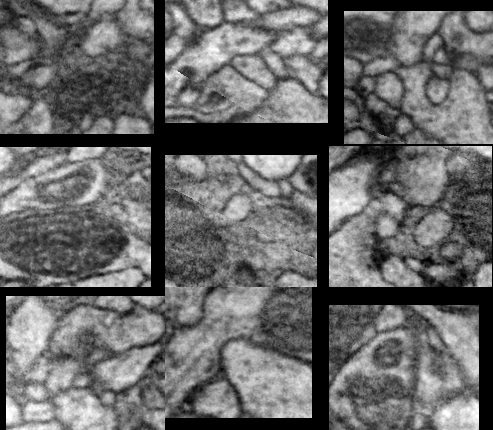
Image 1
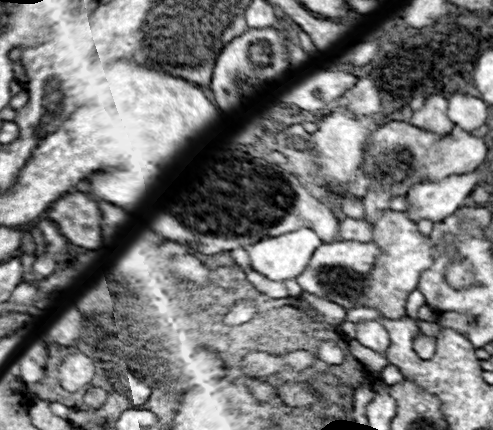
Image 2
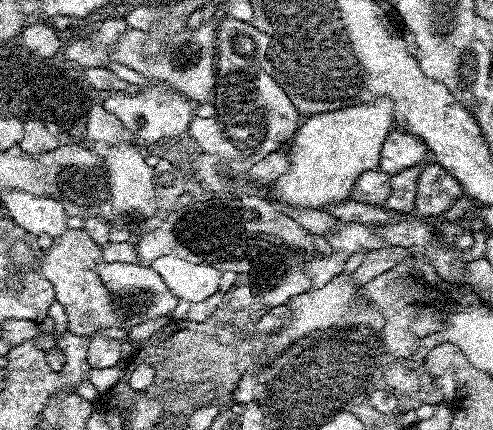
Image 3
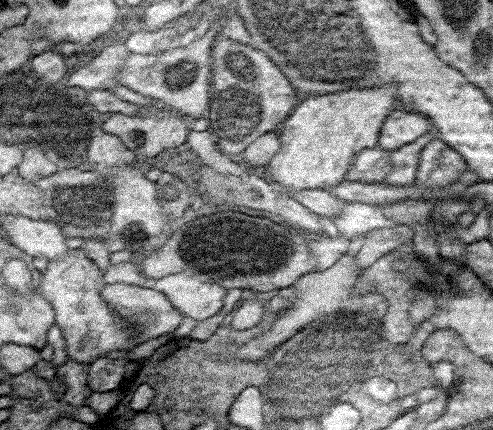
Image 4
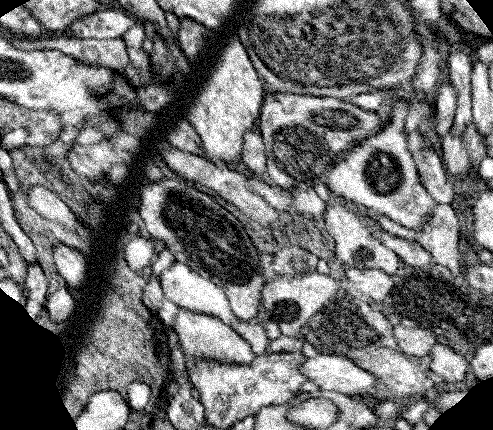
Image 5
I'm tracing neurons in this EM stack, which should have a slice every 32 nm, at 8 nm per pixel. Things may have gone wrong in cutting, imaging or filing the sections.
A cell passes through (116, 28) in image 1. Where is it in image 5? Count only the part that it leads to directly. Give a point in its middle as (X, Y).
(485, 279)

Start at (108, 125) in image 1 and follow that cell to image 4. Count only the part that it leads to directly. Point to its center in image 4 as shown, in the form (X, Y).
(33, 168)

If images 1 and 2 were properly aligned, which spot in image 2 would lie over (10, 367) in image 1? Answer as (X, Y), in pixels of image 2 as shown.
(324, 174)

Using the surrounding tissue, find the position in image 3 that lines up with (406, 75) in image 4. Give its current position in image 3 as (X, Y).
(397, 94)

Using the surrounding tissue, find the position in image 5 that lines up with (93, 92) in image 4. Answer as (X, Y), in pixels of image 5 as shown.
(429, 259)

